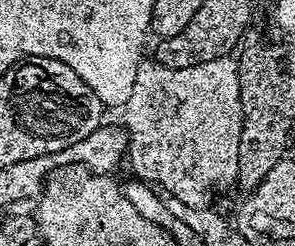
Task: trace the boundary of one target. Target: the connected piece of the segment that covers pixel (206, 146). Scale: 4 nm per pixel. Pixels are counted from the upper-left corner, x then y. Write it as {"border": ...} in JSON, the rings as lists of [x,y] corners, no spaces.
{"border":[[[224,57],[222,59],[214,59],[208,63],[202,63],[201,65],[193,65],[189,69],[169,69],[168,67],[162,67],[160,63],[154,61],[147,61],[140,66],[137,77],[133,81],[133,89],[129,93],[127,102],[123,104],[121,108],[121,114],[123,114],[123,120],[121,120],[122,126],[127,133],[127,153],[126,158],[131,159],[131,167],[133,170],[134,178],[144,181],[144,183],[151,187],[158,189],[160,192],[166,193],[168,191],[170,198],[177,202],[183,202],[185,206],[206,208],[209,201],[207,198],[211,195],[211,190],[215,187],[215,182],[223,175],[223,170],[226,167],[230,168],[235,162],[236,157],[236,142],[239,139],[239,73],[240,68],[235,67],[235,63],[231,60],[231,57]]]}

